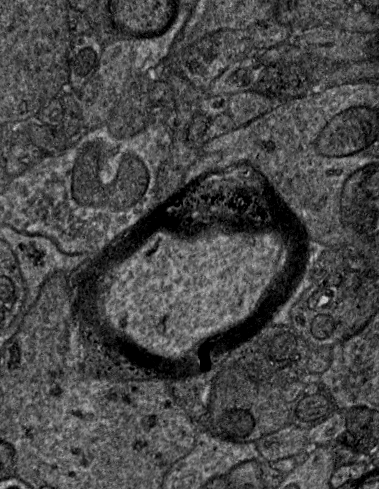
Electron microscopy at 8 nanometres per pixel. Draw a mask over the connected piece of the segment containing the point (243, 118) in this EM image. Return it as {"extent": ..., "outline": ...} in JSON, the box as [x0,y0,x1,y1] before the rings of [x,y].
{"extent":[227,90,278,126],"outline":[[[255,90],[230,94],[227,113],[235,126],[243,126],[272,110],[278,102],[276,98]]]}

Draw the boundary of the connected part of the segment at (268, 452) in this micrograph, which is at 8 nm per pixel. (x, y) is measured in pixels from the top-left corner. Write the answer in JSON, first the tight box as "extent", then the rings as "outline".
{"extent":[255,424,311,463],"outline":[[[288,424],[277,432],[258,439],[255,443],[261,459],[273,463],[281,459],[294,457],[305,449],[311,449],[311,447],[307,447],[307,431],[294,424]]]}

